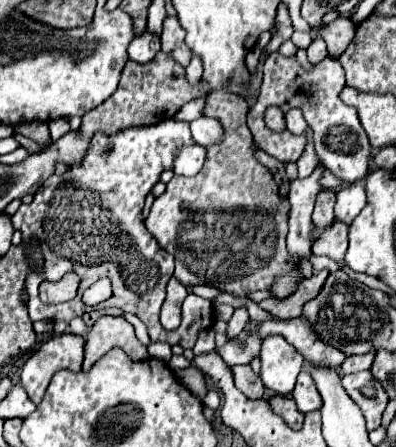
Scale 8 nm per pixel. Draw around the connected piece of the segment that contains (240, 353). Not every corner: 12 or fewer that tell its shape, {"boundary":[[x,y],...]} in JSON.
{"boundary":[[257,321],[247,325],[245,337],[217,353],[229,367],[249,365],[259,357],[261,337]]}

